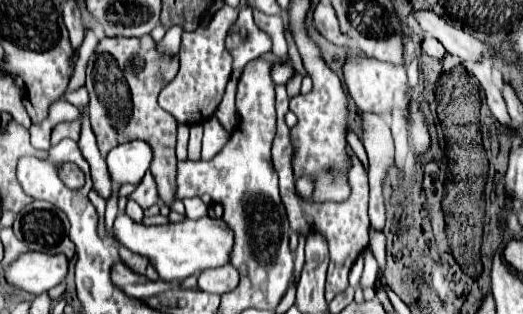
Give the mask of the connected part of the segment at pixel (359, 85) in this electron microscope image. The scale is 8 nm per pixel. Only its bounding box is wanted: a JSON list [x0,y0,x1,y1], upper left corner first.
[342,54,408,114]

